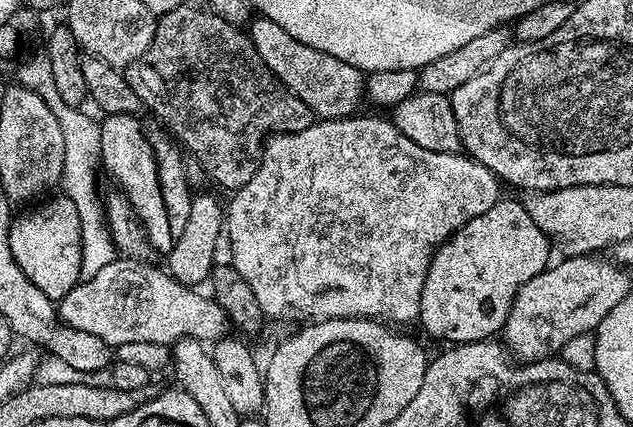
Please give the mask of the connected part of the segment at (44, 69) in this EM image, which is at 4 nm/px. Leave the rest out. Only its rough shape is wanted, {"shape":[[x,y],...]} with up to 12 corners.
{"shape":[[33,53],[16,84],[63,127],[60,188],[81,228],[81,276],[118,260],[97,190],[101,126],[55,91],[51,59]]}

